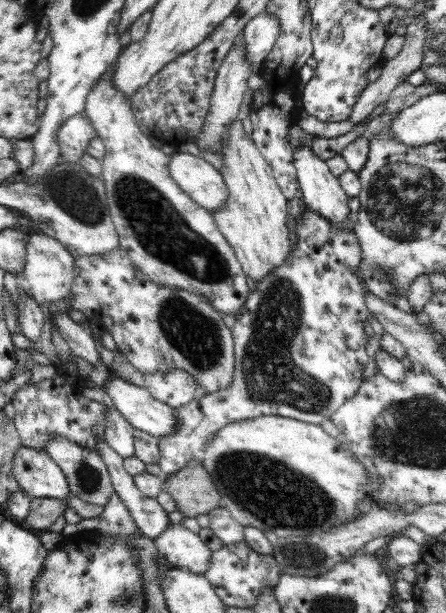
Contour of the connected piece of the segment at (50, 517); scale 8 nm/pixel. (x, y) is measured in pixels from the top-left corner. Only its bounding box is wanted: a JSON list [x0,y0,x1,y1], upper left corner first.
[22,498,65,533]

